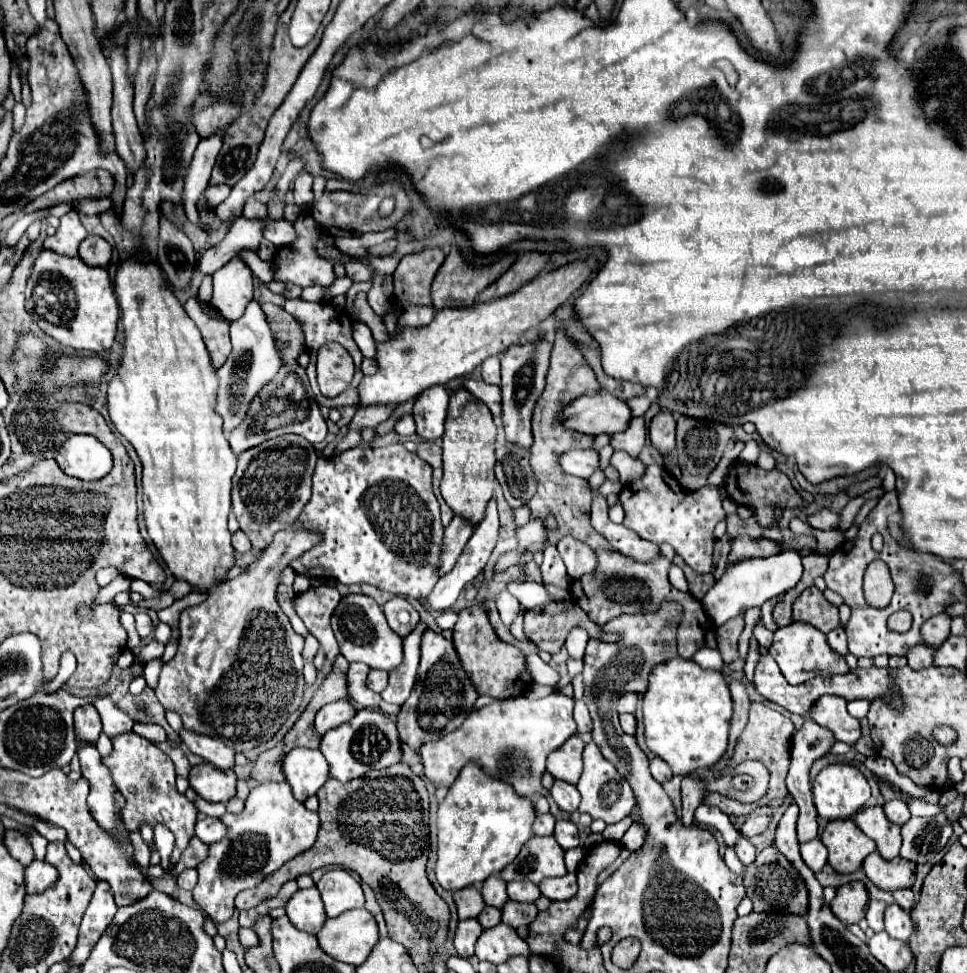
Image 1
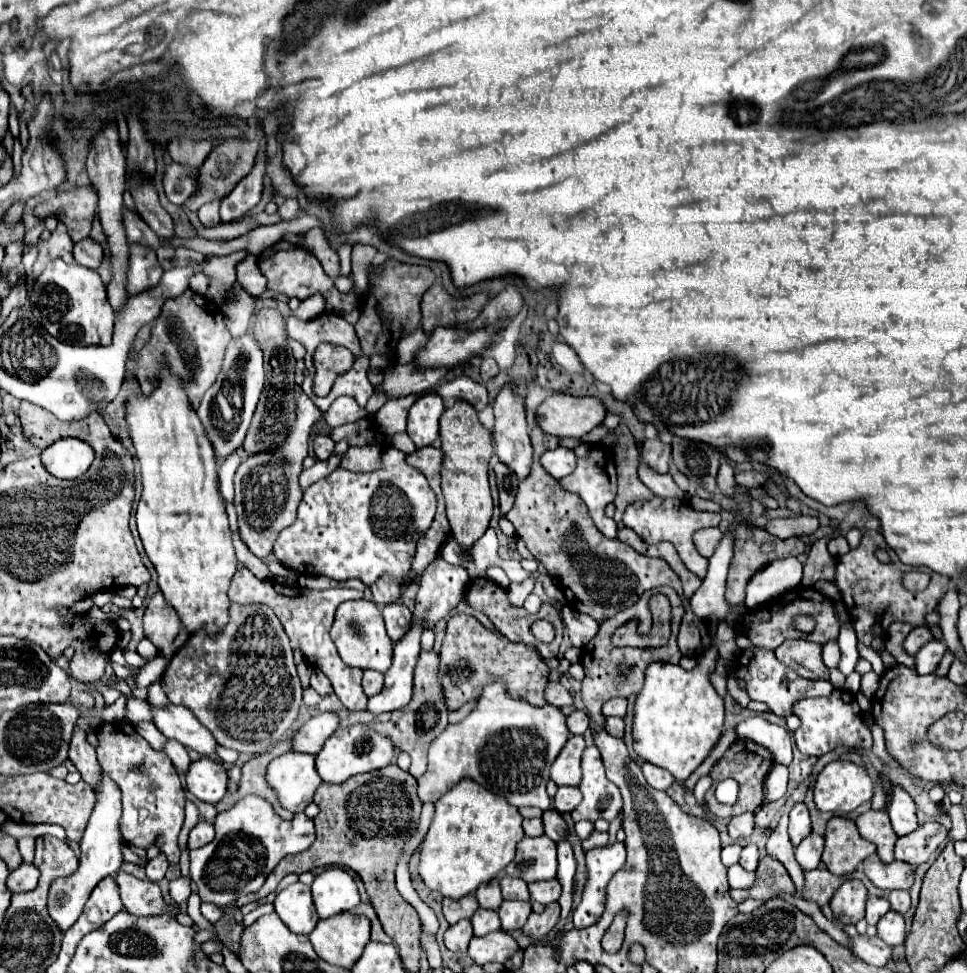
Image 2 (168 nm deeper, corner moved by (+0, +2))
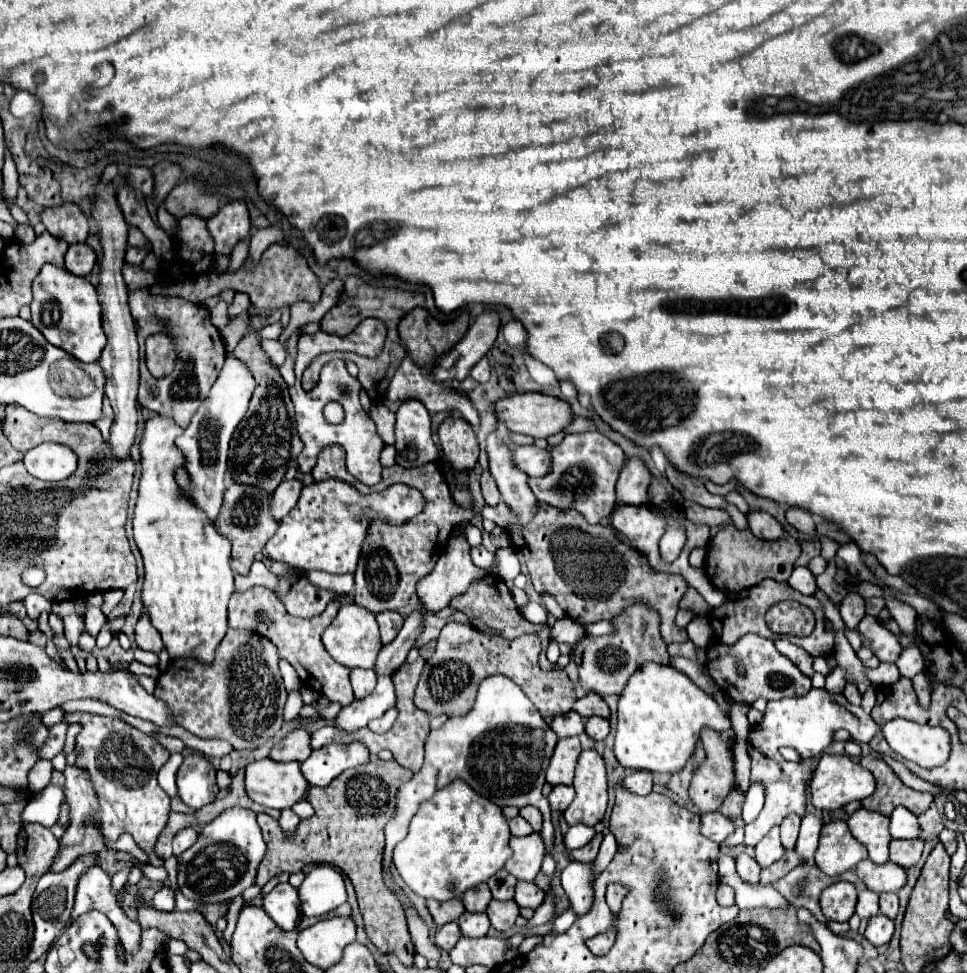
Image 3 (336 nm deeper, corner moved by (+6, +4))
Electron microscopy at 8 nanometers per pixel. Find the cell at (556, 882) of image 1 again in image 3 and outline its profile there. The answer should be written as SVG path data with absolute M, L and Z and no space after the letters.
M519 881L515 887L515 903L519 907L531 907L537 909L545 899L545 893L535 885L527 881Z

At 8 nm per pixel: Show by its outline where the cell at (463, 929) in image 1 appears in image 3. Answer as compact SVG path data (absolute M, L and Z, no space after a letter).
M447 923L439 927L439 931L435 933L435 945L445 951L451 951L459 939L461 939L461 931L457 923Z

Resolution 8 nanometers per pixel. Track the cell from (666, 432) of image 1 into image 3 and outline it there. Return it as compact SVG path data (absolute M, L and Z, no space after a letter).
M633 457L627 461L625 469L621 471L615 487L615 503L619 505L645 505L647 503L647 489L651 481L651 471L639 461L639 457Z

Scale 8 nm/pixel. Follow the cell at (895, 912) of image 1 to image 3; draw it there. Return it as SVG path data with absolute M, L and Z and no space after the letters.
M883 915L869 919L869 925L865 929L865 939L871 945L875 945L875 947L887 945L891 941L891 935L893 935L893 921L891 919L887 919Z

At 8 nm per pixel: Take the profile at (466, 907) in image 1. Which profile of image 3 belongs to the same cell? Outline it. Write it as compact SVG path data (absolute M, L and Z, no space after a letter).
M429 899L427 901L427 909L433 917L433 921L441 927L445 923L451 923L451 921L457 921L461 917L461 913L465 913L465 907L461 903L461 899L453 899L453 901L433 901Z

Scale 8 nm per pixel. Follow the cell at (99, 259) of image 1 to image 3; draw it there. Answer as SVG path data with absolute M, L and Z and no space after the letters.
M75 243L75 245L69 245L69 251L65 255L65 269L73 275L81 275L85 277L93 265L95 265L95 251L87 245L87 243Z

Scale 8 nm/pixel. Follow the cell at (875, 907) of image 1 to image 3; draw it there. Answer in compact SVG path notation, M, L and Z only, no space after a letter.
M865 889L859 893L859 901L857 901L857 915L861 919L869 919L875 917L879 913L879 895Z

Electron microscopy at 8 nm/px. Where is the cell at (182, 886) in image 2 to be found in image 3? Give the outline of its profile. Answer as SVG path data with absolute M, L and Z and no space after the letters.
M163 887L155 893L153 901L151 901L151 907L153 909L159 909L159 911L173 911L175 909L175 897L173 897L173 889L171 887Z

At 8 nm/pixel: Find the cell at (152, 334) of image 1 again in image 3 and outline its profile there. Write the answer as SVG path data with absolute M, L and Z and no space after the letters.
M155 415L153 419L147 421L145 425L145 431L143 431L143 439L141 439L141 483L139 483L139 497L137 497L137 505L135 505L135 517L133 517L133 535L135 535L135 543L143 555L143 563L145 563L145 581L143 581L143 589L141 589L141 603L143 603L143 611L147 613L151 625L159 631L161 639L163 639L163 645L169 653L169 657L189 657L189 659L195 659L195 661L201 661L203 665L207 665L209 661L213 661L215 657L215 649L217 645L221 643L221 639L225 637L225 633L228 630L227 621L227 608L229 603L229 597L233 593L233 571L229 567L231 563L231 545L225 537L221 537L215 527L207 521L205 513L201 509L197 509L191 501L185 501L185 497L179 495L179 487L175 483L175 469L177 467L183 467L183 455L181 451L175 447L175 439L181 435L181 427L175 425L173 419L169 417L161 417L161 415Z

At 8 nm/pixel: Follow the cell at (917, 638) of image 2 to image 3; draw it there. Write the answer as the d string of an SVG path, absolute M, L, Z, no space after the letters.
M865 615L865 619L859 623L857 629L863 635L863 639L869 641L875 657L879 655L881 663L895 663L899 659L899 655L901 655L899 637L895 637L881 623L877 623L875 617Z

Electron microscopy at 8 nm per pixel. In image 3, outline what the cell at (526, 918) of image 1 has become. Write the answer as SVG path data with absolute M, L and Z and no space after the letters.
M491 901L487 907L487 917L491 921L491 927L497 931L507 931L515 925L515 919L519 915L519 907L515 901Z

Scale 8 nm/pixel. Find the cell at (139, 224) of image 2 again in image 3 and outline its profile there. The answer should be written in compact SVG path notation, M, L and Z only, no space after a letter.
M129 247L125 253L125 261L131 265L141 265L141 261L145 259L147 249L137 249L137 247Z

